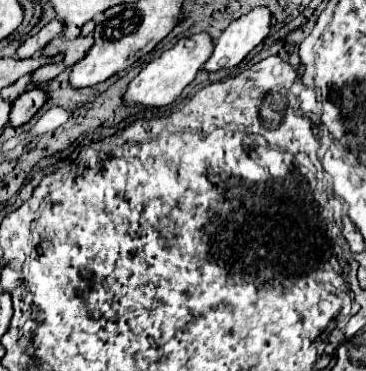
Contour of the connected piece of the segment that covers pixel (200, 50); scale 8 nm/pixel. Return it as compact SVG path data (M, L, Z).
M197 33L187 39L179 39L175 47L165 51L161 57L153 59L147 63L141 73L129 81L125 93L123 93L123 103L125 105L141 105L141 107L165 107L173 103L181 91L195 79L199 69L203 67L205 59L211 55L213 41L207 33Z

